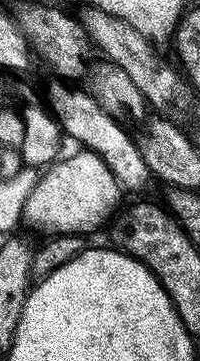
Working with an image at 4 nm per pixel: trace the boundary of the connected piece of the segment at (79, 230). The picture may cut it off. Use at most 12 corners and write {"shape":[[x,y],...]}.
{"shape":[[90,150],[40,176],[23,222],[46,235],[102,228],[122,188]]}

